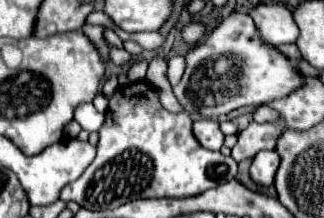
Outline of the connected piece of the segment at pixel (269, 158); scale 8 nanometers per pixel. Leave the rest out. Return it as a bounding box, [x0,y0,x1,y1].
[250,151,280,185]

